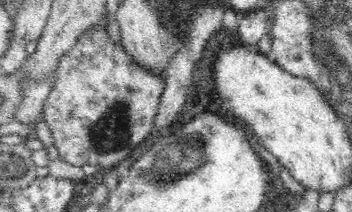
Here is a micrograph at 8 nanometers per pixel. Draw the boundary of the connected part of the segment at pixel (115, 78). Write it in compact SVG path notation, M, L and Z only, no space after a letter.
M98 25L87 30L72 50L60 58L53 76L56 78L55 87L51 88L51 94L44 102L42 117L51 129L59 158L65 164L77 167L91 164L106 170L116 167L154 128L166 80L135 63L122 43L113 43L108 30L100 29Z

